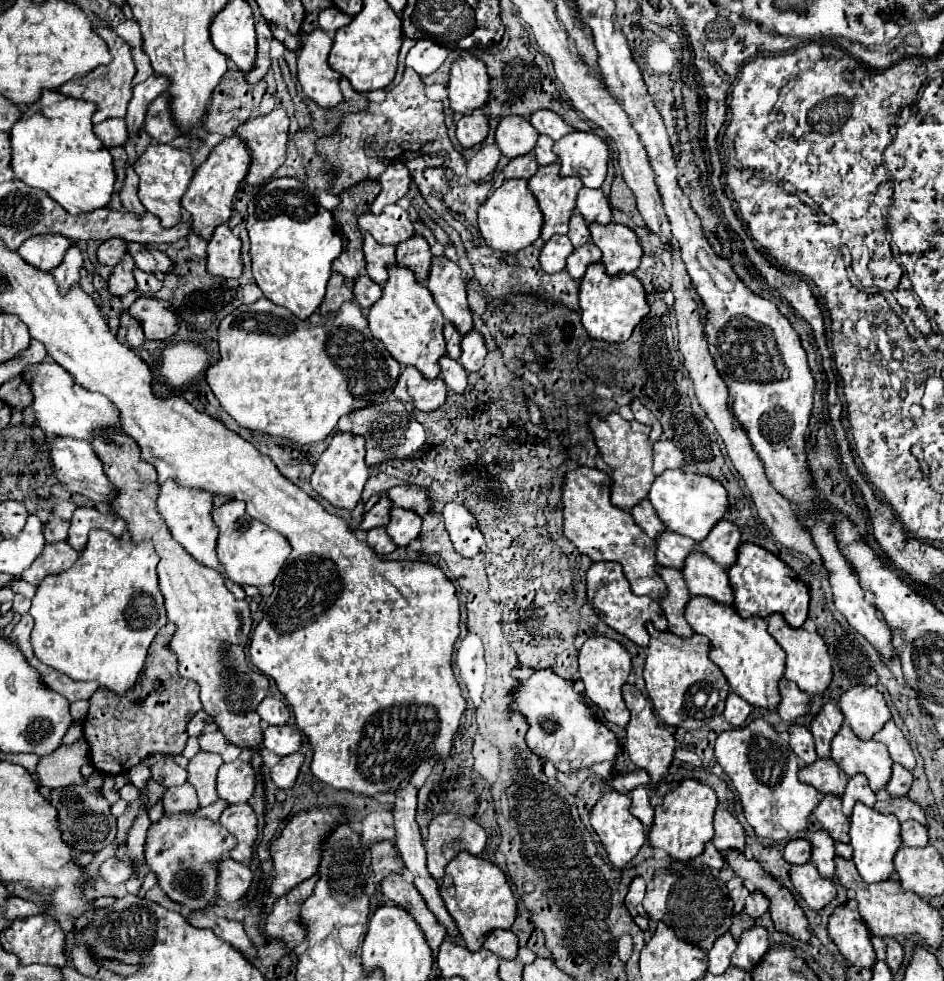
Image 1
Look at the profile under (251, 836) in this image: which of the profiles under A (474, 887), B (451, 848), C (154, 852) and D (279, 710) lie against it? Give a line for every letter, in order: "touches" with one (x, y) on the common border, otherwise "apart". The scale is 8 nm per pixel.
A: apart
B: apart
C: touches (231, 835)
D: apart

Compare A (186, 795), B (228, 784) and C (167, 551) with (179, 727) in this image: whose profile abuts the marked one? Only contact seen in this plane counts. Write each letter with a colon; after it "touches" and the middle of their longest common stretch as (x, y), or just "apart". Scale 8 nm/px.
A: apart
B: apart
C: touches (178, 665)

